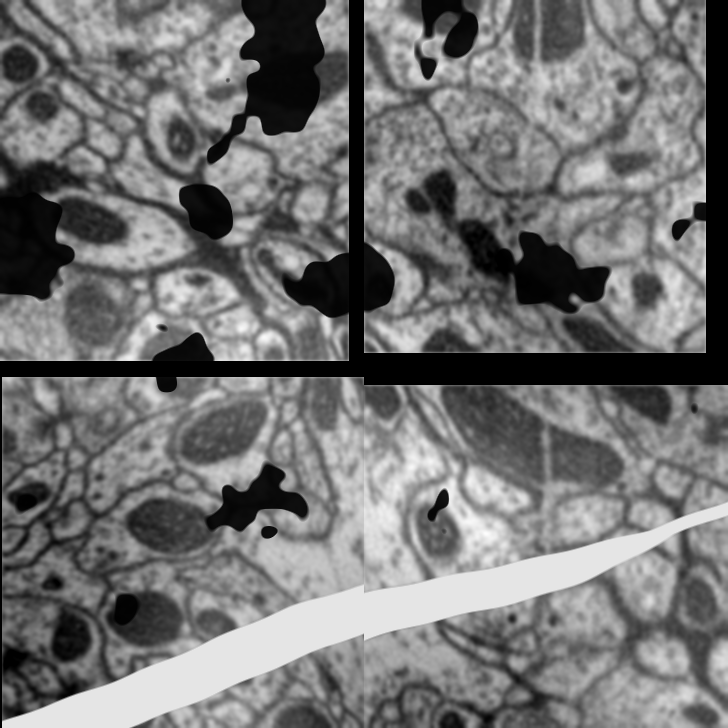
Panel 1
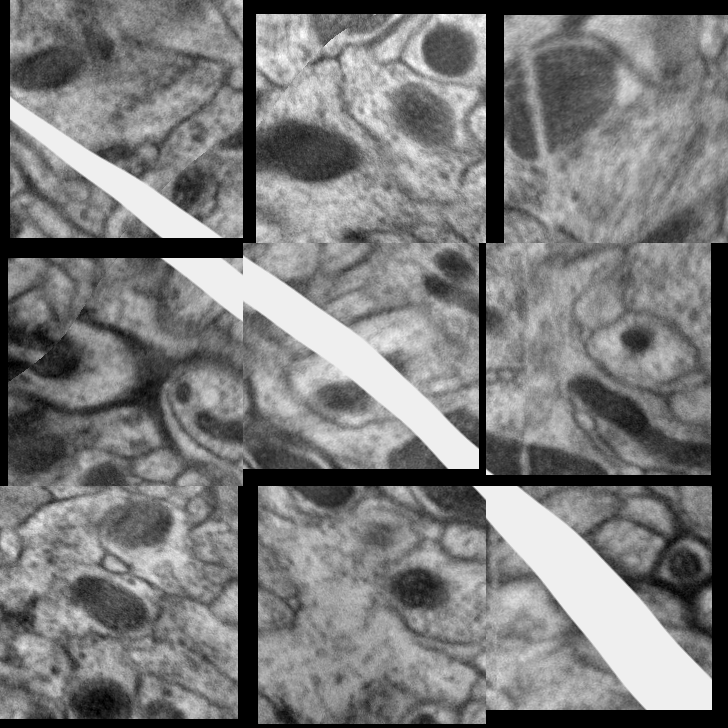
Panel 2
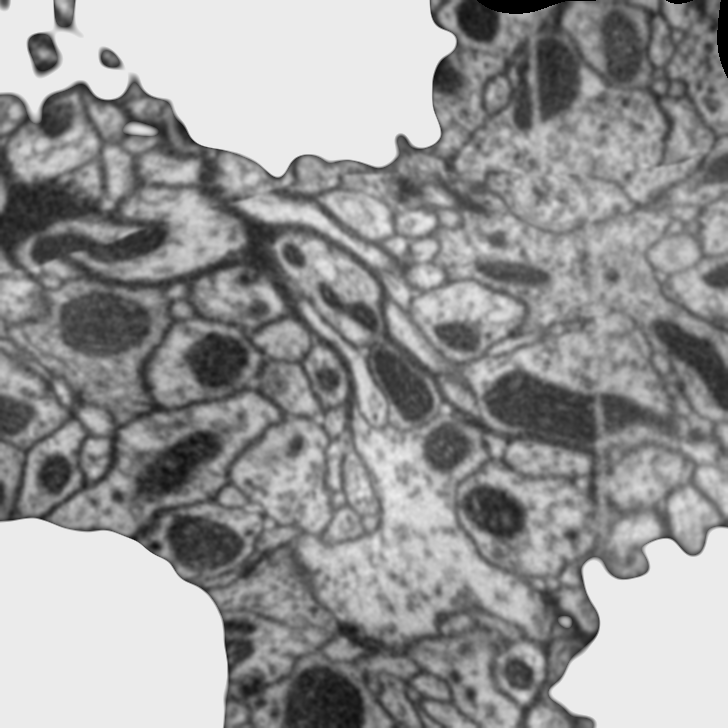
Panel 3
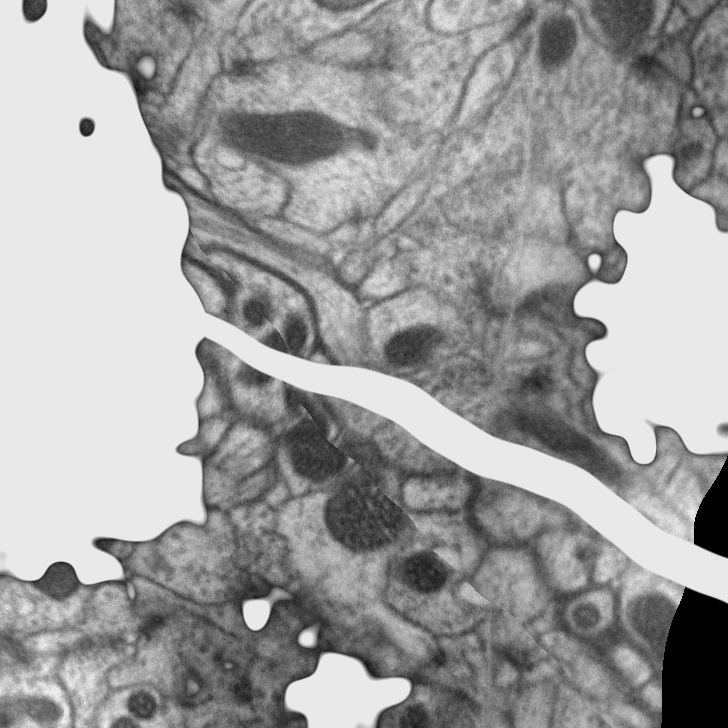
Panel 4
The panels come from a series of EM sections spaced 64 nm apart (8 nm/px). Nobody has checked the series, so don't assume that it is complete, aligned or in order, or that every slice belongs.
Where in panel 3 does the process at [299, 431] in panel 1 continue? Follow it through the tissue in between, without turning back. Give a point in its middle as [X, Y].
[356, 485]

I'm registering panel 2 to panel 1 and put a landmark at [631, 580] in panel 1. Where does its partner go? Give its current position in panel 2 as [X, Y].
[611, 547]

